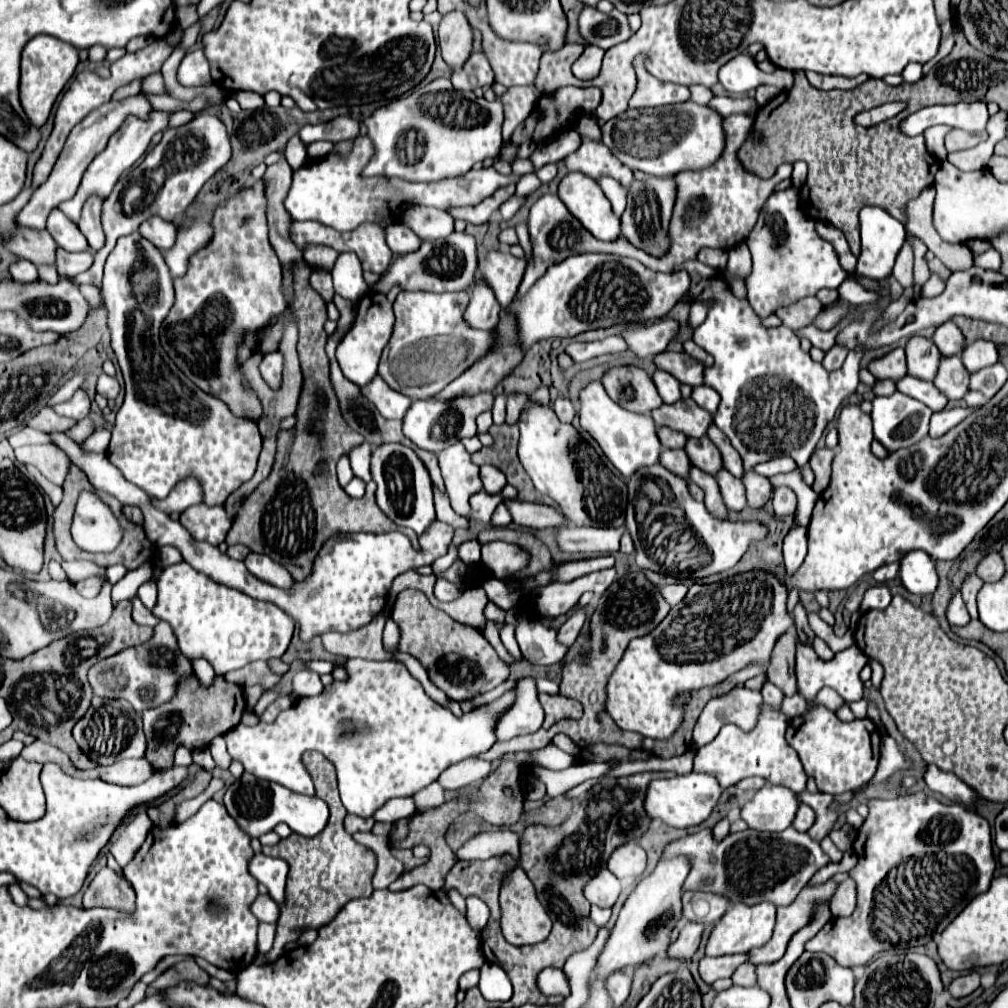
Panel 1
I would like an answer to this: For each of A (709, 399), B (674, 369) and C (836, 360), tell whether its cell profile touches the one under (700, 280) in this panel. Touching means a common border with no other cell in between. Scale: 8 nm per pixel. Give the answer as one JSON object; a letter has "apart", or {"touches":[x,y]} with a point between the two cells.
{"A":{"touches":[717,394]},"B":{"touches":[702,375]},"C":{"touches":[836,368]}}

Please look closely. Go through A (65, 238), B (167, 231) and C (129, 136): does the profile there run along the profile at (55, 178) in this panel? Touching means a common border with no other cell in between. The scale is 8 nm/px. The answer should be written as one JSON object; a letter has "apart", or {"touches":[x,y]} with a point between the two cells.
{"A":{"touches":[48,214]},"B":"apart","C":{"touches":[103,149]}}

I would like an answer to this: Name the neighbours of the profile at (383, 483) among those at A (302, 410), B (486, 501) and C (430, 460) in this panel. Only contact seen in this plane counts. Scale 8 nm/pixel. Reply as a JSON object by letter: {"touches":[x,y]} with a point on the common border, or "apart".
{"A":{"touches":[388,516]},"B":"apart","C":{"touches":[424,465]}}

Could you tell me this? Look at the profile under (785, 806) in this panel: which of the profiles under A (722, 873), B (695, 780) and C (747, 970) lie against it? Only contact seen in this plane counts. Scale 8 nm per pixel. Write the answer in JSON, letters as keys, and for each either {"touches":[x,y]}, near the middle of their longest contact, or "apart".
{"A":{"touches":[769,831]},"B":"apart","C":"apart"}

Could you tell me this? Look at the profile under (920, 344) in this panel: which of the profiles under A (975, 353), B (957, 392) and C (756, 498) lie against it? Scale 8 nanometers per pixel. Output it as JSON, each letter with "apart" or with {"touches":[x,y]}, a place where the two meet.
{"A":"apart","B":{"touches":[937,368]},"C":"apart"}

